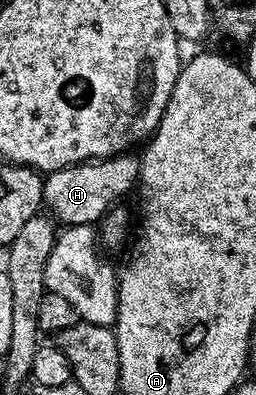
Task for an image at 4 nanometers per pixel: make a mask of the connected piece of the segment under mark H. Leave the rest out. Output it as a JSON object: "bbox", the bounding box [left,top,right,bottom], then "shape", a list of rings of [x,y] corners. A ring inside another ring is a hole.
{"bbox":[44,152,140,226],"shape":[[[131,152],[119,157],[107,157],[105,161],[85,161],[83,165],[71,165],[44,177],[44,205],[47,212],[61,226],[95,226],[113,205],[123,202],[128,192],[137,188],[140,180],[140,157]]]}

